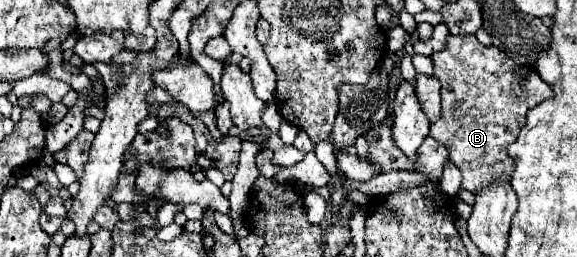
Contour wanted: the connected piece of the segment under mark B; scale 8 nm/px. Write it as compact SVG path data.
M449 36L447 44L441 52L431 56L433 60L433 72L441 80L441 96L443 96L443 108L441 118L431 124L429 136L433 136L437 142L441 142L451 156L451 162L461 170L463 182L461 186L469 192L479 192L491 182L505 182L509 180L511 172L505 172L505 148L515 142L519 128L523 126L523 116L537 106L539 102L553 98L553 88L539 76L539 72L533 66L521 66L515 64L507 54L503 54L495 46L483 46L477 42L475 36Z

